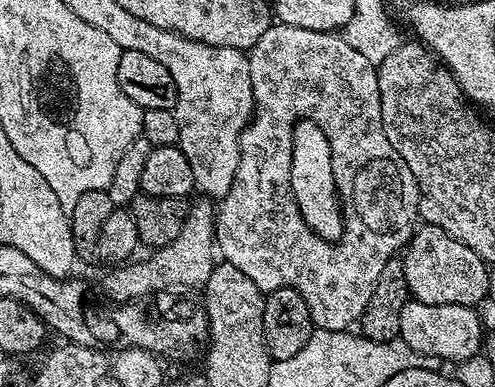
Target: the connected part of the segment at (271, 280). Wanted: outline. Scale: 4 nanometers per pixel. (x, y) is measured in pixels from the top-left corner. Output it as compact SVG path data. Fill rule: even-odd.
M272 23L269 27L269 31L265 31L265 35L261 35L261 39L257 39L257 43L249 51L247 59L249 63L249 79L253 83L253 99L255 100L255 111L251 114L251 122L248 123L246 128L243 129L243 134L239 140L239 162L237 163L237 175L233 179L233 183L229 187L227 194L218 202L217 212L215 215L215 244L218 252L221 254L222 260L228 261L233 267L237 267L237 271L242 271L245 275L249 275L249 279L253 279L253 283L257 283L257 287L263 294L272 293L278 289L292 289L297 291L301 295L301 299L305 299L305 303L309 303L309 311L311 312L311 324L316 329L328 329L329 331L341 332L343 330L350 330L352 326L358 322L359 317L365 311L365 307L369 307L369 299L373 295L373 287L377 287L377 278L381 276L381 270L384 269L385 263L389 263L391 257L396 256L410 241L412 233L417 228L417 218L419 217L419 188L417 187L417 179L413 175L413 171L409 171L409 167L405 163L403 158L396 149L389 143L389 139L385 135L383 130L383 124L381 123L381 91L379 90L379 74L376 66L369 63L369 59L365 59L365 55L361 55L361 51L353 51L353 47L349 47L349 43L343 35L338 32L332 31L330 33L322 33L321 31L309 31L305 27L293 27L292 25L285 25L282 23ZM302 119L304 121L312 121L317 123L317 127L321 127L321 131L325 131L325 135L329 139L333 150L333 156L335 158L335 192L339 195L339 204L343 210L343 234L339 236L338 241L332 243L324 241L311 230L311 228L305 223L305 219L301 215L301 211L297 207L295 202L295 196L291 190L291 152L293 151L293 135L295 134L295 127L297 122Z

